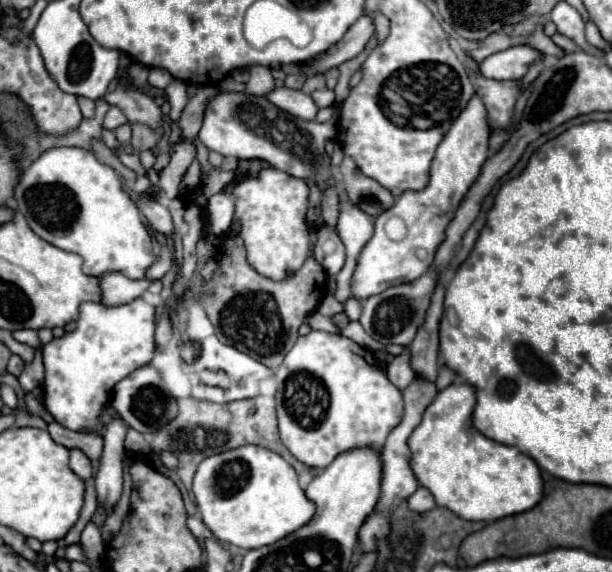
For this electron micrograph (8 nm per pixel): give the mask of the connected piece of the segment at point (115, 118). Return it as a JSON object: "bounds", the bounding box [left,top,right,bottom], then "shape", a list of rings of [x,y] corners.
{"bounds":[104,107,128,131],"shape":[[[110,107],[110,111],[108,111],[106,117],[104,117],[104,127],[110,129],[110,131],[114,131],[116,127],[120,127],[120,125],[124,125],[124,123],[128,123],[128,119],[126,119],[126,115],[122,113],[122,109]]]}

